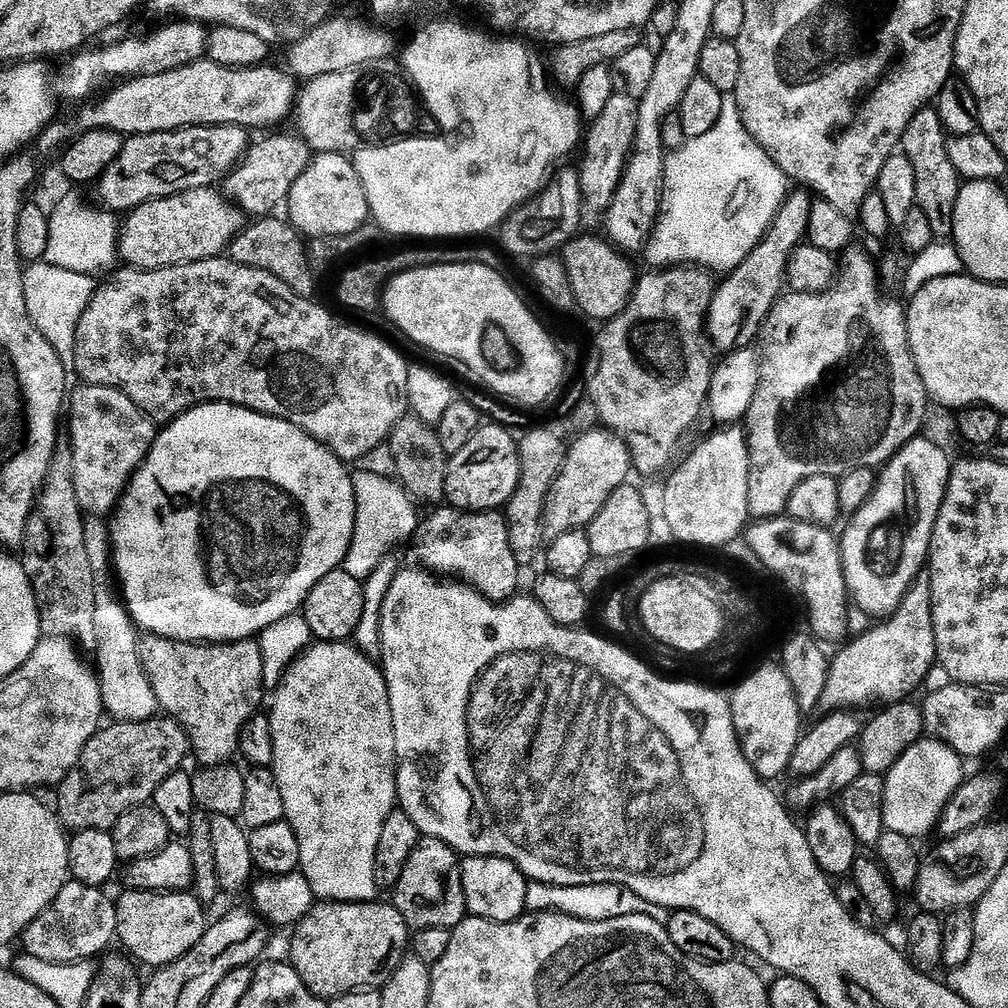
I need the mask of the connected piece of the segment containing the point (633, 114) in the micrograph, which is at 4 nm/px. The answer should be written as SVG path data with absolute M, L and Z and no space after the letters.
M616 92L612 95L602 114L591 121L589 130L582 140L584 148L584 161L578 164L580 173L580 199L585 213L607 213L612 204L620 180L624 177L628 166L628 159L636 146L636 131L638 130L638 110L640 105L637 100Z

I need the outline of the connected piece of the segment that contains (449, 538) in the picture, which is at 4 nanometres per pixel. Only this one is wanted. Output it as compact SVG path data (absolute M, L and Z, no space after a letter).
M440 506L433 516L423 517L414 540L418 542L419 564L425 569L460 576L470 588L493 602L507 602L517 595L522 566L510 550L507 519L499 511L466 512Z

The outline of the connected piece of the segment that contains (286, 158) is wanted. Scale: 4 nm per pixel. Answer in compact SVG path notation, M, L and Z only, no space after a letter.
M268 134L261 144L253 143L249 147L245 157L240 161L238 167L233 171L232 175L227 177L226 192L229 197L235 203L239 204L244 209L245 213L251 214L253 217L260 218L271 210L275 204L283 205L287 201L290 190L294 186L294 182L298 182L298 178L306 171L308 165L312 163L314 159L314 151L309 146L307 141L301 138L299 135L293 134L293 136L272 136L276 134Z

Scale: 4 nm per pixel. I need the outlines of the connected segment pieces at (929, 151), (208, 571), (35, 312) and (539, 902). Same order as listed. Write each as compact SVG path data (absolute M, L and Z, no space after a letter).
M935 107L923 108L906 126L902 141L902 153L914 166L917 179L916 204L930 221L930 230L934 230L937 241L952 240L954 230L954 206L958 202L958 194L962 187L962 178L954 170L954 162L950 162L948 153L948 136L944 131L944 123Z
M199 404L196 408L182 413L177 420L167 425L152 441L152 451L148 453L140 471L136 473L131 484L128 485L128 491L124 493L124 499L120 502L115 518L111 521L111 523L113 522L112 542L116 546L116 568L120 571L120 578L124 582L122 599L128 609L129 616L141 629L146 628L144 630L147 633L165 636L168 639L187 640L189 642L231 642L255 637L274 622L299 613L304 599L310 594L310 590L314 590L314 586L318 586L318 582L322 582L322 578L326 578L326 574L330 574L335 568L341 567L350 550L350 542L354 534L354 522L356 521L356 494L352 485L353 473L347 472L344 468L347 468L345 461L339 460L325 444L319 444L314 437L306 434L298 426L280 420L277 416L264 416L260 412L252 412L248 408L240 408L236 404Z
M32 262L23 269L24 293L26 294L26 310L30 314L32 324L40 331L42 338L50 342L54 354L62 362L66 370L76 367L76 331L78 322L92 301L98 284L91 275L83 272L62 270L47 262Z
M532 882L529 883L526 894L526 909L532 914L557 910L567 913L568 916L590 922L606 922L610 918L626 918L630 914L642 914L646 918L654 918L654 922L667 925L670 915L669 909L650 902L646 898L638 898L634 890L618 882L589 882L586 886L566 886L565 888Z

